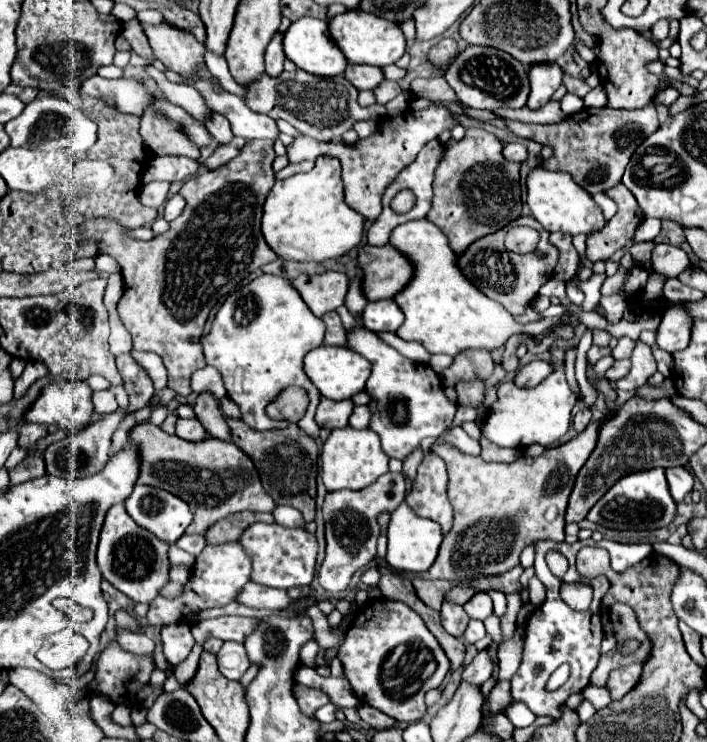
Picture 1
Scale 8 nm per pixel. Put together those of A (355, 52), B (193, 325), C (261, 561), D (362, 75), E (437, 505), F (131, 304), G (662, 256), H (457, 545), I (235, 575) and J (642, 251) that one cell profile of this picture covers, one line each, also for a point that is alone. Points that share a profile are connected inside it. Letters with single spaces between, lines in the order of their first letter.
A
B F
C
D
E
G
H
I
J

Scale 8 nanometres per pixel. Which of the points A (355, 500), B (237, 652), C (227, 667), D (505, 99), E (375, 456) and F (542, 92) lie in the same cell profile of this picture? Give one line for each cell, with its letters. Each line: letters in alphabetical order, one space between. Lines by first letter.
A
B C
D
E
F

